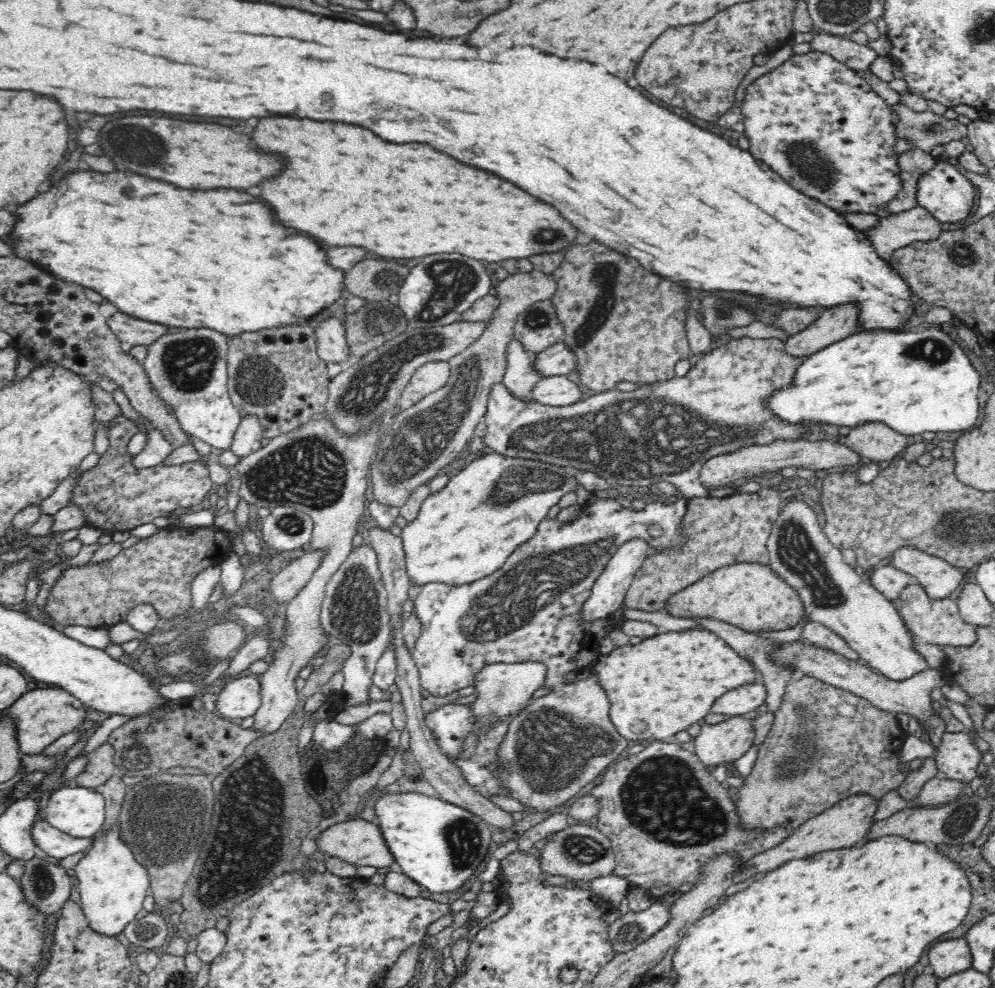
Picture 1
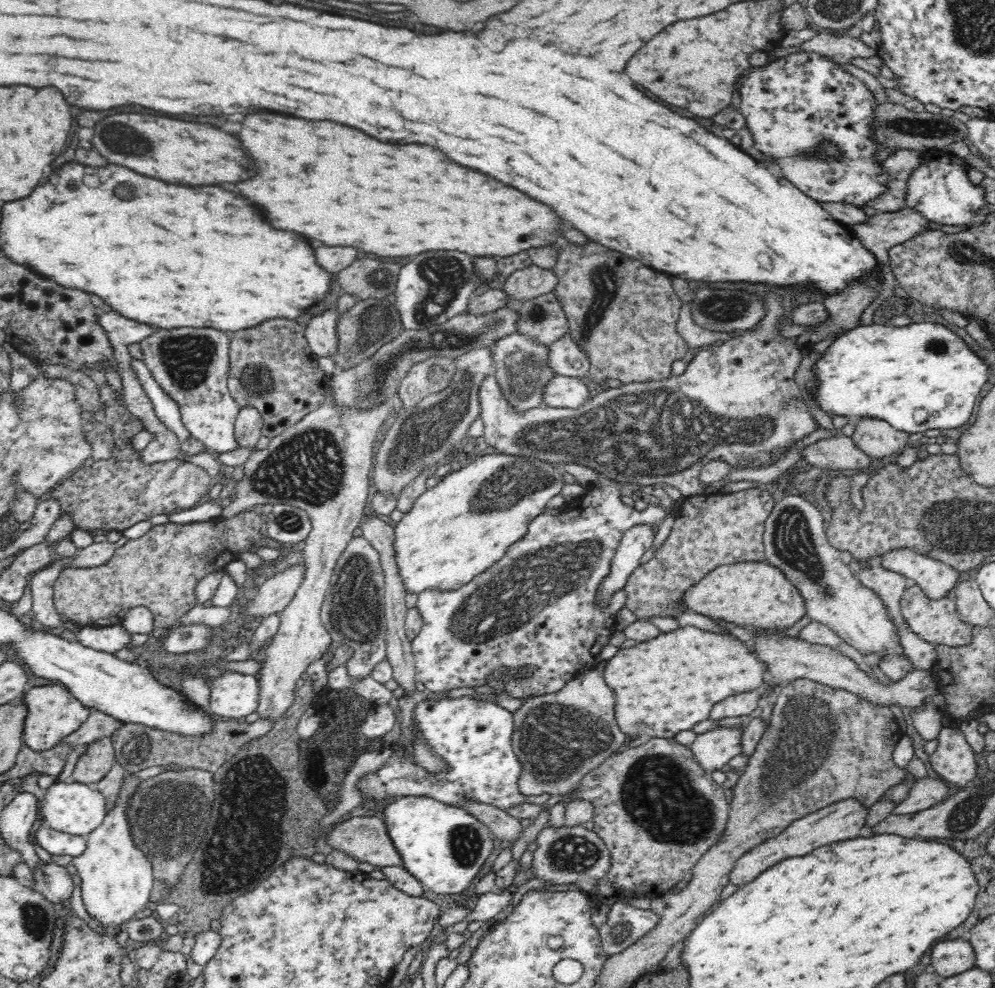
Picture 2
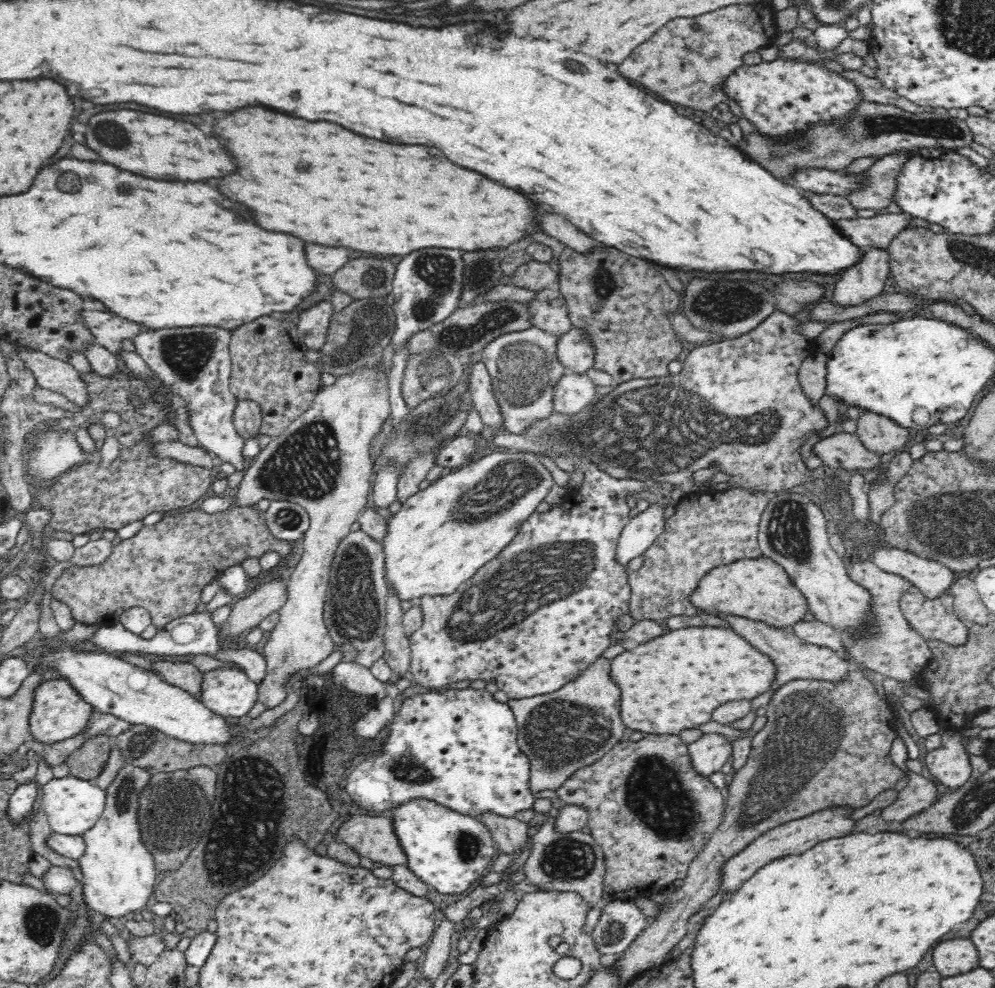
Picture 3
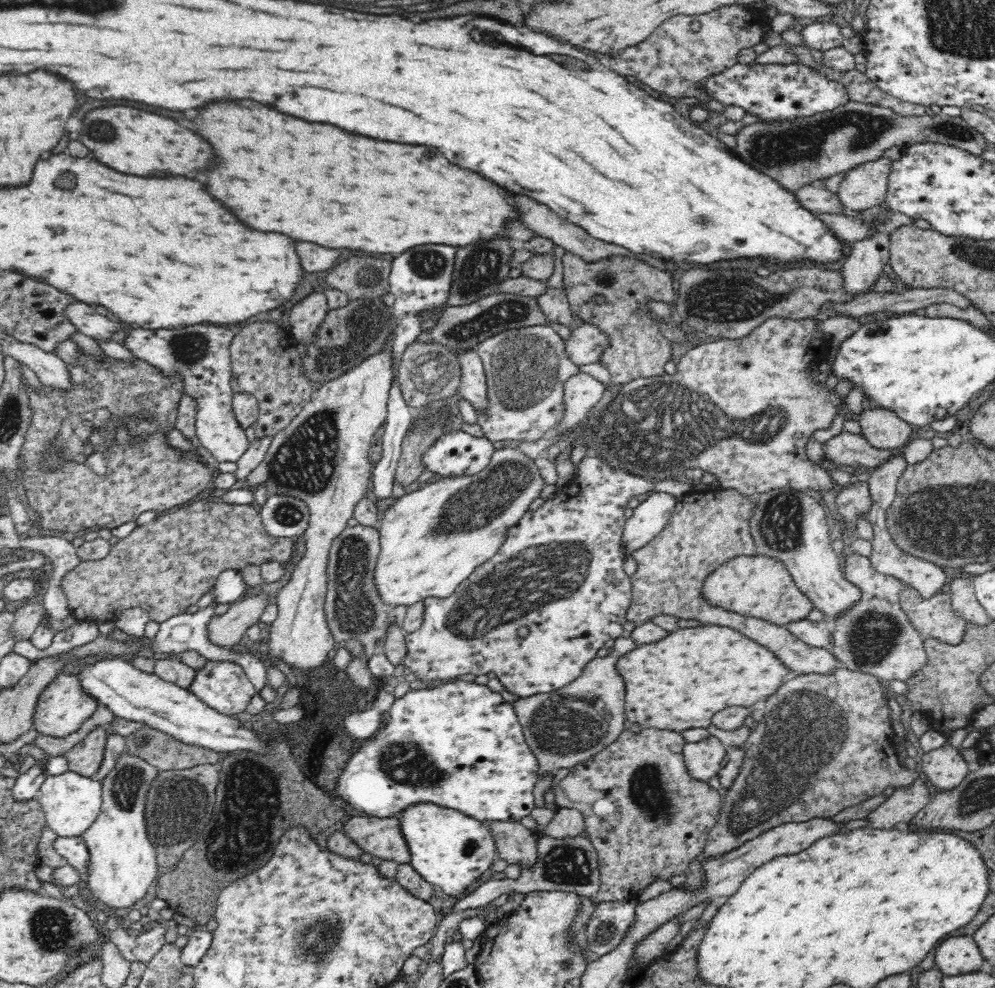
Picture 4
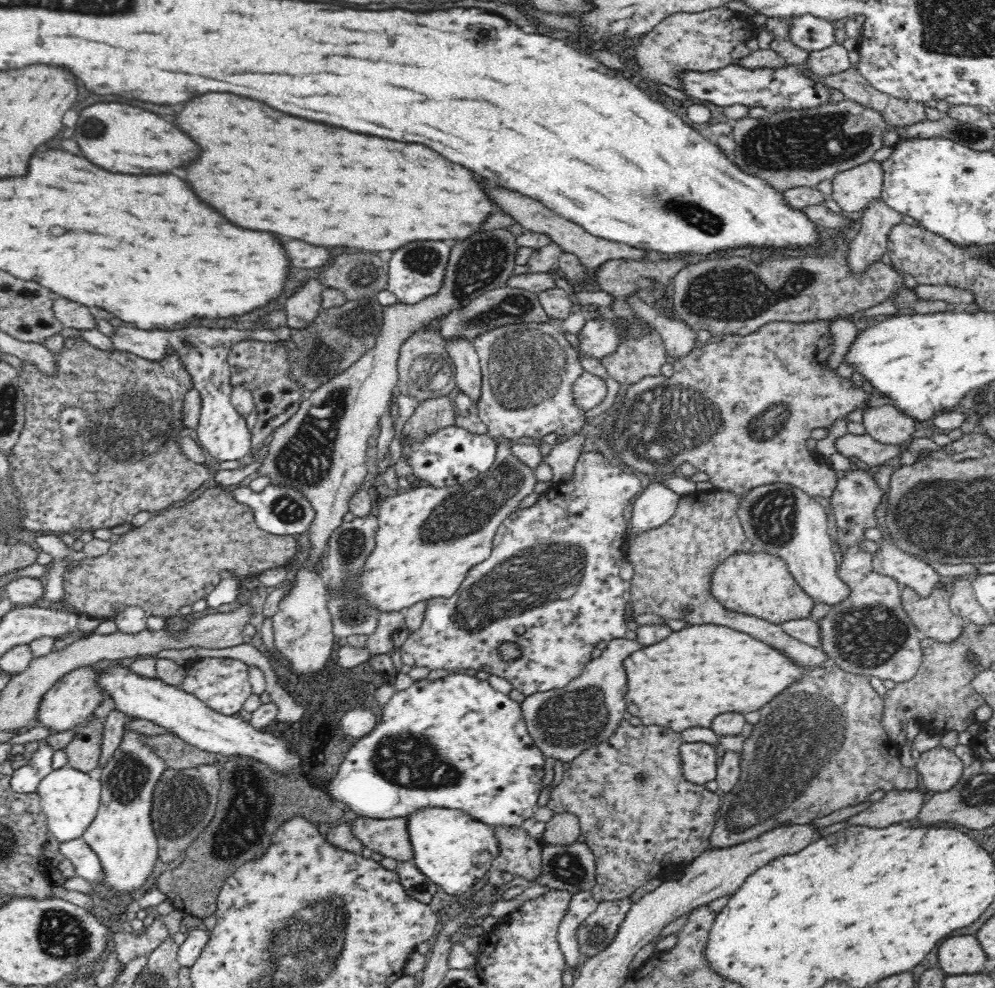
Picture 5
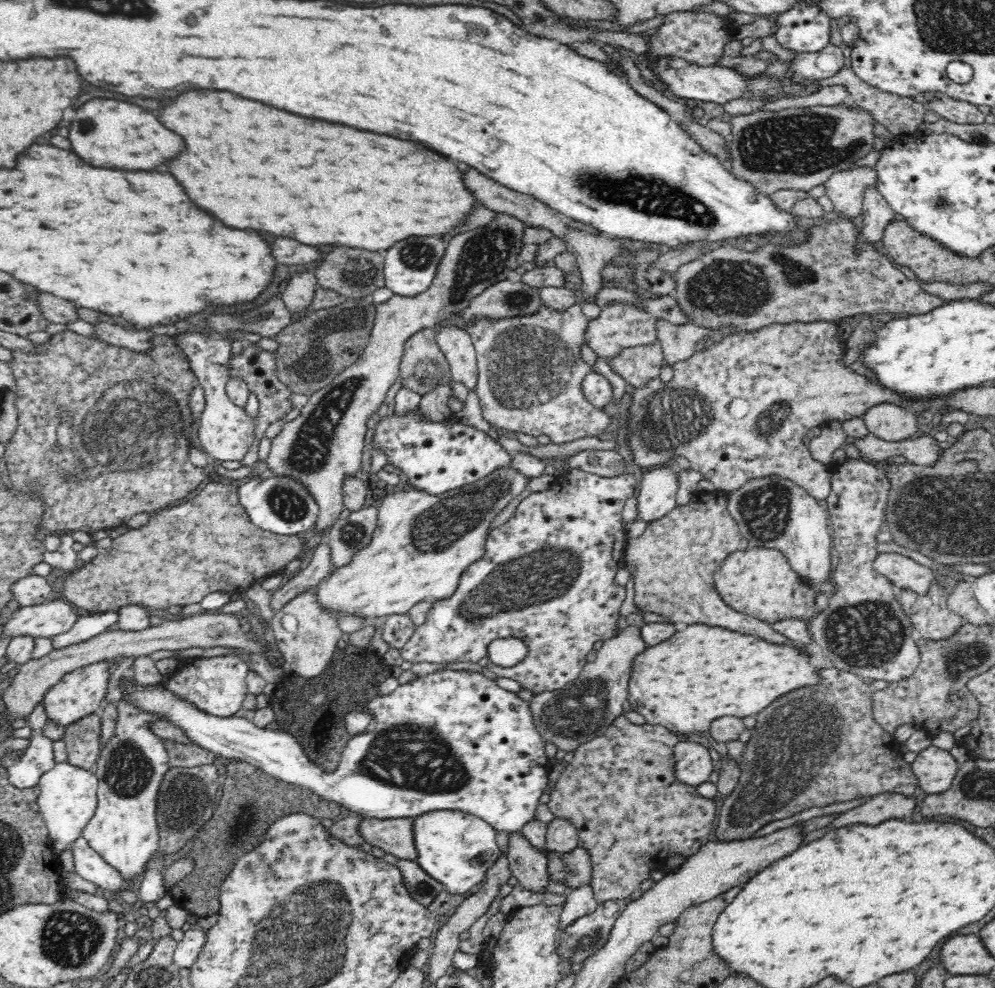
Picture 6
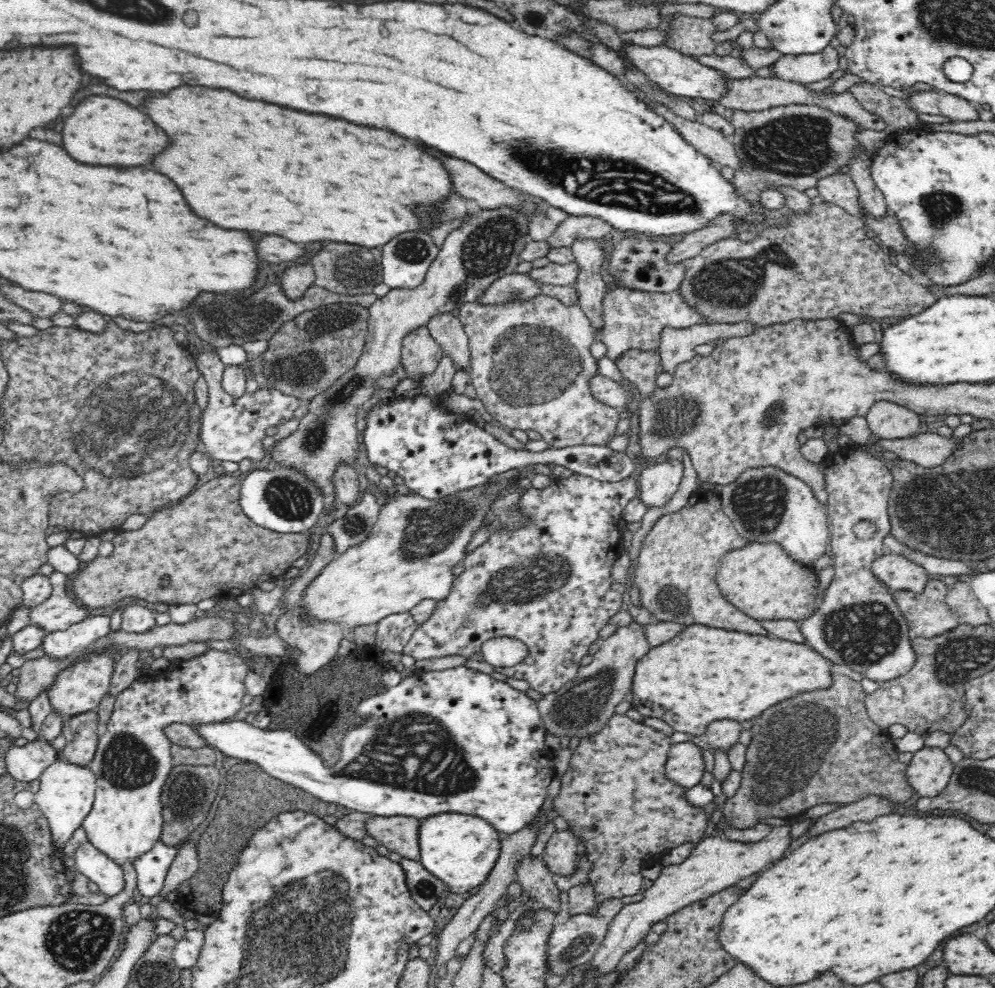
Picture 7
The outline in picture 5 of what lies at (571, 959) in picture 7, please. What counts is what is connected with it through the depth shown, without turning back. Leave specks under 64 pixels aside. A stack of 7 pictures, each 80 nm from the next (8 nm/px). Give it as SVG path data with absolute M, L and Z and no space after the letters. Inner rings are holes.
M628 897L598 903L596 910L577 930L580 952L588 957L594 957L610 946L633 904Z

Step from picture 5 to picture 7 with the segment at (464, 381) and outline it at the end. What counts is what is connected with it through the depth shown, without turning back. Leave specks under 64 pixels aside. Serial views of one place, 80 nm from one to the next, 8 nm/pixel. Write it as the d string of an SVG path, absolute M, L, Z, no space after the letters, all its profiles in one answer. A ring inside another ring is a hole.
M454 313L436 315L427 324L432 338L443 350L443 355L452 360L455 370L464 370L472 384L472 366L470 366L470 340L465 328Z

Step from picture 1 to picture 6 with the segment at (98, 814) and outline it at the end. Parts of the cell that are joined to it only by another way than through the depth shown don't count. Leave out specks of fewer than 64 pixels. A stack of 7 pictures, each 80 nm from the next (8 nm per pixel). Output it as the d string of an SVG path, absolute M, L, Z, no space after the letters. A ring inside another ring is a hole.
M63 738L53 741L52 749L54 750L55 765L54 768L46 771L40 777L37 785L39 797L36 799L43 822L49 831L51 845L59 852L64 851L74 840L82 837L84 827L88 826L88 822L94 816L97 807L99 783L96 775L67 762L65 747Z

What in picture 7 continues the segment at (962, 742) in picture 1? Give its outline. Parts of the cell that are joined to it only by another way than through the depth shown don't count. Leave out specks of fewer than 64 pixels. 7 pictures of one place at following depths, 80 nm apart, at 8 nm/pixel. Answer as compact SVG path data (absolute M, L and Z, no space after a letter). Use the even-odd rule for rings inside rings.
M925 746L914 753L907 776L921 797L935 797L946 788L954 767L944 749Z

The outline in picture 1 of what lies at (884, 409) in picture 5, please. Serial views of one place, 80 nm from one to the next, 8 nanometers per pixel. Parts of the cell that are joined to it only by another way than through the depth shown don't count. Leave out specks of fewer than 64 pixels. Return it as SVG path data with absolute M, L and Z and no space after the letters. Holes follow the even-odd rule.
M870 422L858 428L852 428L839 440L854 453L869 458L875 465L898 456L907 447L908 437L892 430L882 422Z

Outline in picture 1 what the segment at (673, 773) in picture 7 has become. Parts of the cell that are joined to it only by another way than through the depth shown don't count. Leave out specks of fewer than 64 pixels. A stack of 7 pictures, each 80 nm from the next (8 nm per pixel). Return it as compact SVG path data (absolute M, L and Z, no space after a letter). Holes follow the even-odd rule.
M738 715L702 726L702 732L693 740L694 752L708 768L718 766L742 758L756 737L753 720Z

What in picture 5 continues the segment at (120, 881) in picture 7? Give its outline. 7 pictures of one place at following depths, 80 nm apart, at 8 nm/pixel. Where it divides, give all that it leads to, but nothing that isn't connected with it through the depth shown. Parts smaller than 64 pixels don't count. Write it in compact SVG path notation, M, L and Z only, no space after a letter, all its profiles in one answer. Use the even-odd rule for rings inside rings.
M81 837L60 843L59 852L74 866L76 876L92 882L103 878L98 856Z

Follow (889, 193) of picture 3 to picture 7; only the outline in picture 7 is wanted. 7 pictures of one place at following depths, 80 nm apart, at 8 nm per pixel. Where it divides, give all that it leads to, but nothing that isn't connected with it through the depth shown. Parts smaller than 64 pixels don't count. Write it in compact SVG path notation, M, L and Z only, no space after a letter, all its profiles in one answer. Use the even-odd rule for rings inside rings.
M838 172L821 178L817 187L819 196L822 196L825 202L838 205L847 213L862 218L859 190L848 173Z

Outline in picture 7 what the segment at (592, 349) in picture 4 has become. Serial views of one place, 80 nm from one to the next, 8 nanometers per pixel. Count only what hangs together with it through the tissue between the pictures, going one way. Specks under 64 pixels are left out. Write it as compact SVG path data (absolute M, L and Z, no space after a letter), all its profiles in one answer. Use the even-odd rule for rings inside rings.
M617 286L615 289L605 293L602 303L602 319L604 324L600 328L594 328L594 340L602 343L606 347L606 357L616 361L622 354L633 349L642 351L659 351L660 332L662 328L670 326L672 328L688 328L692 324L704 324L706 319L700 317L700 313L692 307L688 307L686 301L678 291L669 293L651 293L641 290L629 289L626 286Z

